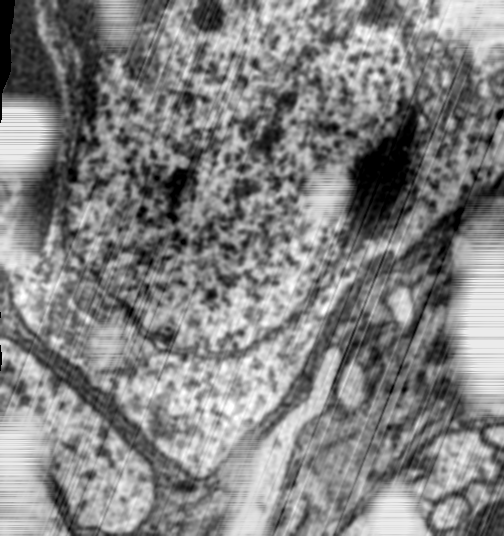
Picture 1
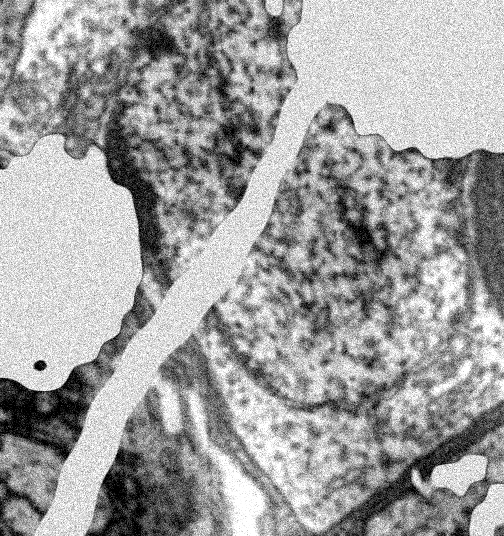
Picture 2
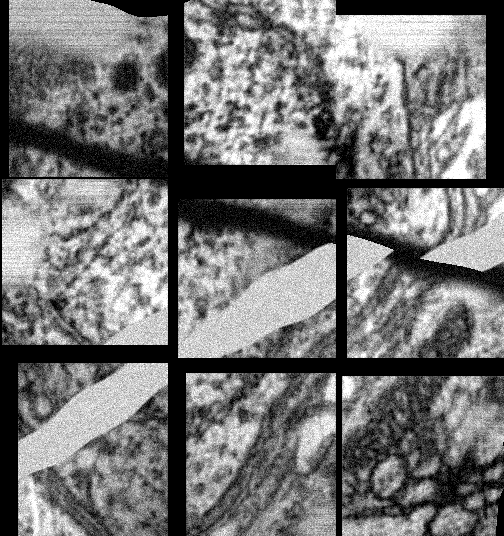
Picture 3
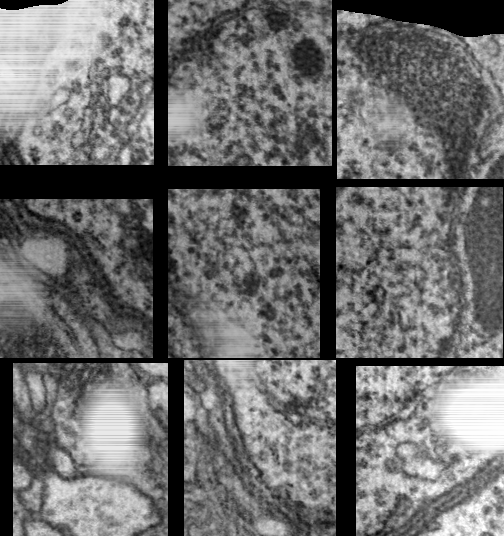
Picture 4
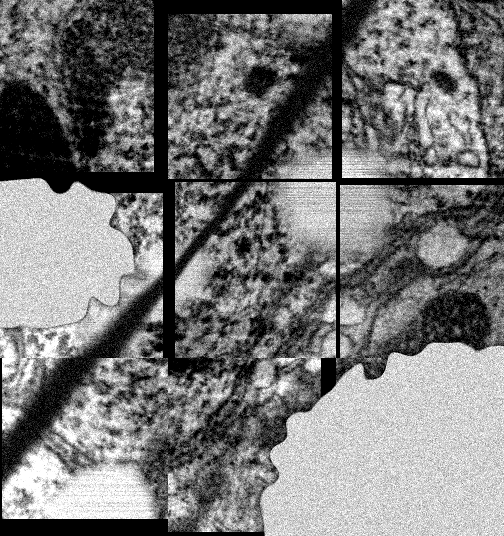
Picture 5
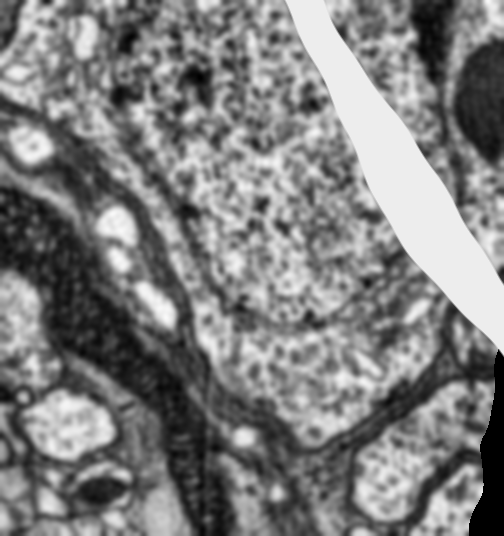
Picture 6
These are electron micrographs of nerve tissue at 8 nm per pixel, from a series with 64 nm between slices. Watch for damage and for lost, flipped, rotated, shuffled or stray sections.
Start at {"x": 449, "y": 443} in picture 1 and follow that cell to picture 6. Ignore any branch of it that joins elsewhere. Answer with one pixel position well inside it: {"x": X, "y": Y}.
{"x": 64, "y": 426}

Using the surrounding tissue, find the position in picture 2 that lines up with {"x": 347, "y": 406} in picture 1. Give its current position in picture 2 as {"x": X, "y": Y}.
{"x": 170, "y": 444}

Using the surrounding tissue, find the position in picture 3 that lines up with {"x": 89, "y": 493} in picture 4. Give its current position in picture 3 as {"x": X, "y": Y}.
{"x": 370, "y": 529}

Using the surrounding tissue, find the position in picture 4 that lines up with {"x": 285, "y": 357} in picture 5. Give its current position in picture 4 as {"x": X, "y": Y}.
{"x": 215, "y": 377}

